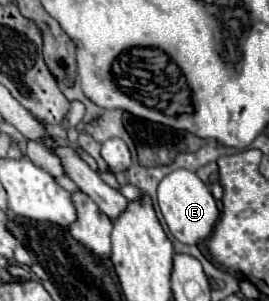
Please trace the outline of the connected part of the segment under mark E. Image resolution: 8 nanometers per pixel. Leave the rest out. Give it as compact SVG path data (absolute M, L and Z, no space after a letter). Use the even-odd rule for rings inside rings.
M178 168L162 178L162 182L158 184L158 206L172 236L182 244L204 242L212 234L212 228L218 220L216 200L212 198L208 186L194 172L184 168Z

